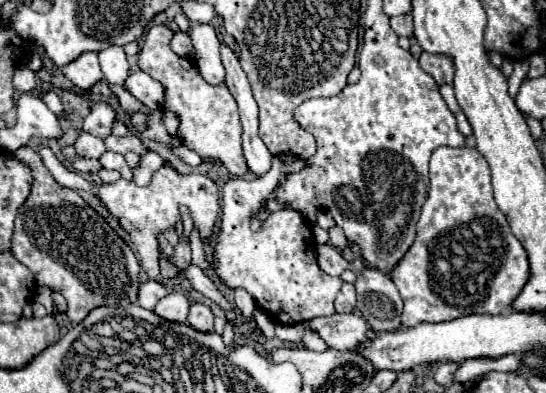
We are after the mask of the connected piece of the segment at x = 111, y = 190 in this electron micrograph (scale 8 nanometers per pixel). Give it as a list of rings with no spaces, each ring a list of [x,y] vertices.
[[[40,145],[36,151],[38,151],[42,163],[46,165],[46,169],[52,173],[52,177],[60,185],[70,187],[70,189],[84,189],[84,191],[96,193],[104,201],[104,205],[110,209],[110,213],[120,219],[122,227],[130,233],[132,243],[138,249],[140,265],[142,265],[142,269],[144,269],[149,279],[156,279],[160,274],[160,247],[158,247],[156,235],[160,231],[176,225],[176,221],[180,219],[178,205],[190,207],[194,225],[200,229],[202,239],[206,239],[212,233],[212,227],[216,223],[216,215],[218,215],[220,205],[218,205],[218,187],[214,185],[214,181],[210,177],[204,177],[204,175],[180,175],[172,165],[166,163],[164,167],[160,167],[154,173],[152,183],[148,187],[138,187],[138,185],[134,185],[130,181],[124,181],[124,179],[120,179],[120,181],[116,181],[112,185],[90,185],[84,179],[84,175],[80,175],[76,171],[70,171],[58,157],[54,157],[52,149],[48,145]]]

